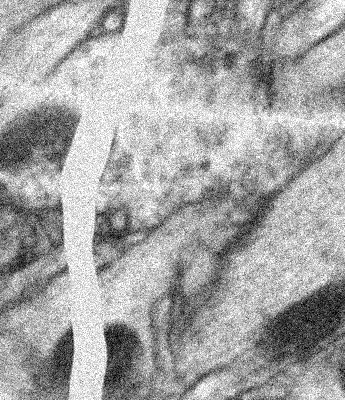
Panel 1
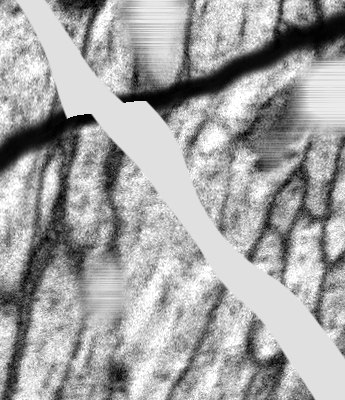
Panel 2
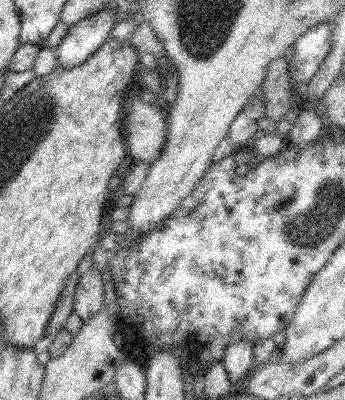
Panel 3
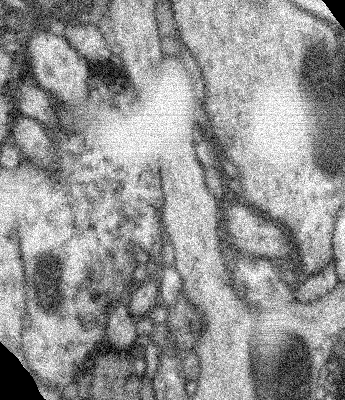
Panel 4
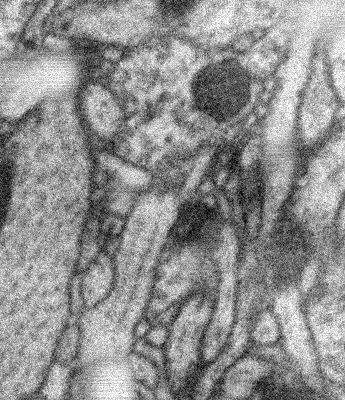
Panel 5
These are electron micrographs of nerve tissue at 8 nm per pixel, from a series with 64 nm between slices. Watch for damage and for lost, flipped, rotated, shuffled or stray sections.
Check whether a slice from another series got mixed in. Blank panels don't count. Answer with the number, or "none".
2

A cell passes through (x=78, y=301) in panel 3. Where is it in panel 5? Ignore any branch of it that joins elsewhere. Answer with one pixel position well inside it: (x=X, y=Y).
(x=98, y=281)

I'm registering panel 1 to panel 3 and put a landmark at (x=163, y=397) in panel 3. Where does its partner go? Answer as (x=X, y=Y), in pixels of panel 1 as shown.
(x=249, y=19)

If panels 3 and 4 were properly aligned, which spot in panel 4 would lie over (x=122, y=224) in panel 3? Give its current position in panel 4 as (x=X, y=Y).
(x=193, y=148)

